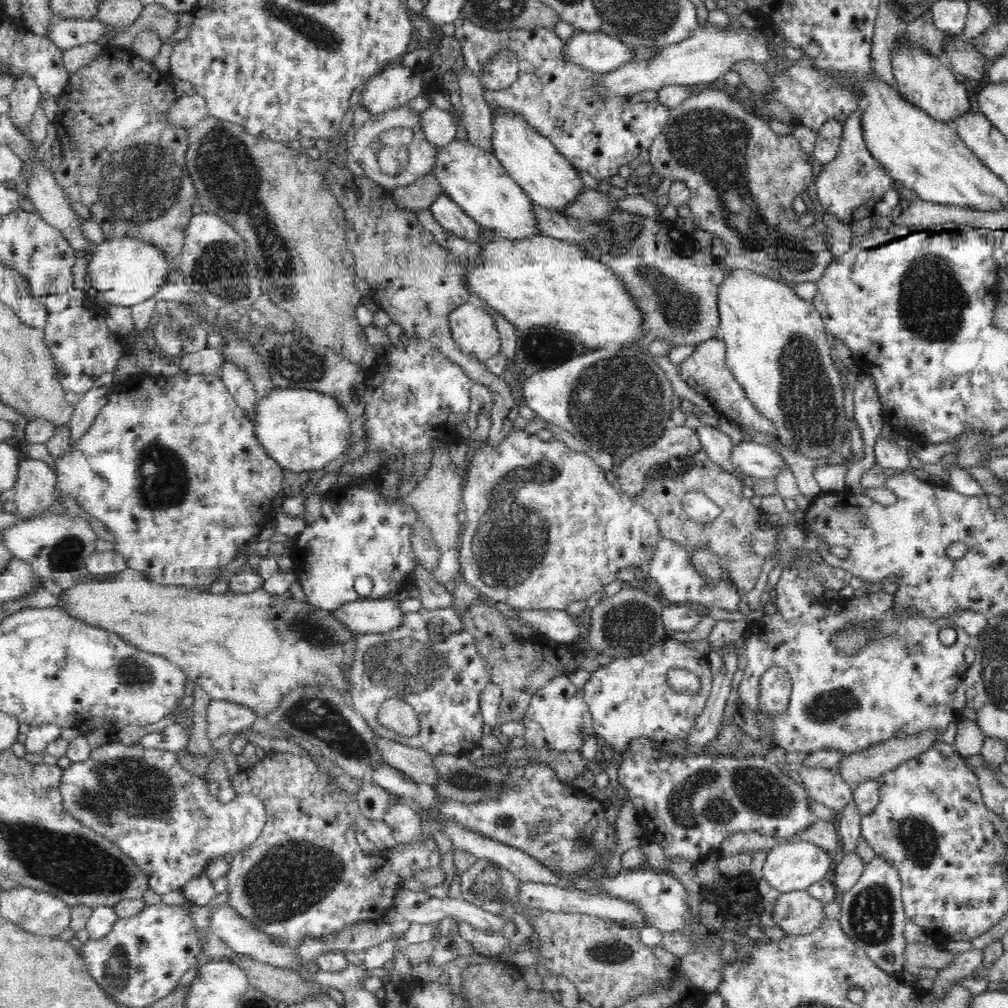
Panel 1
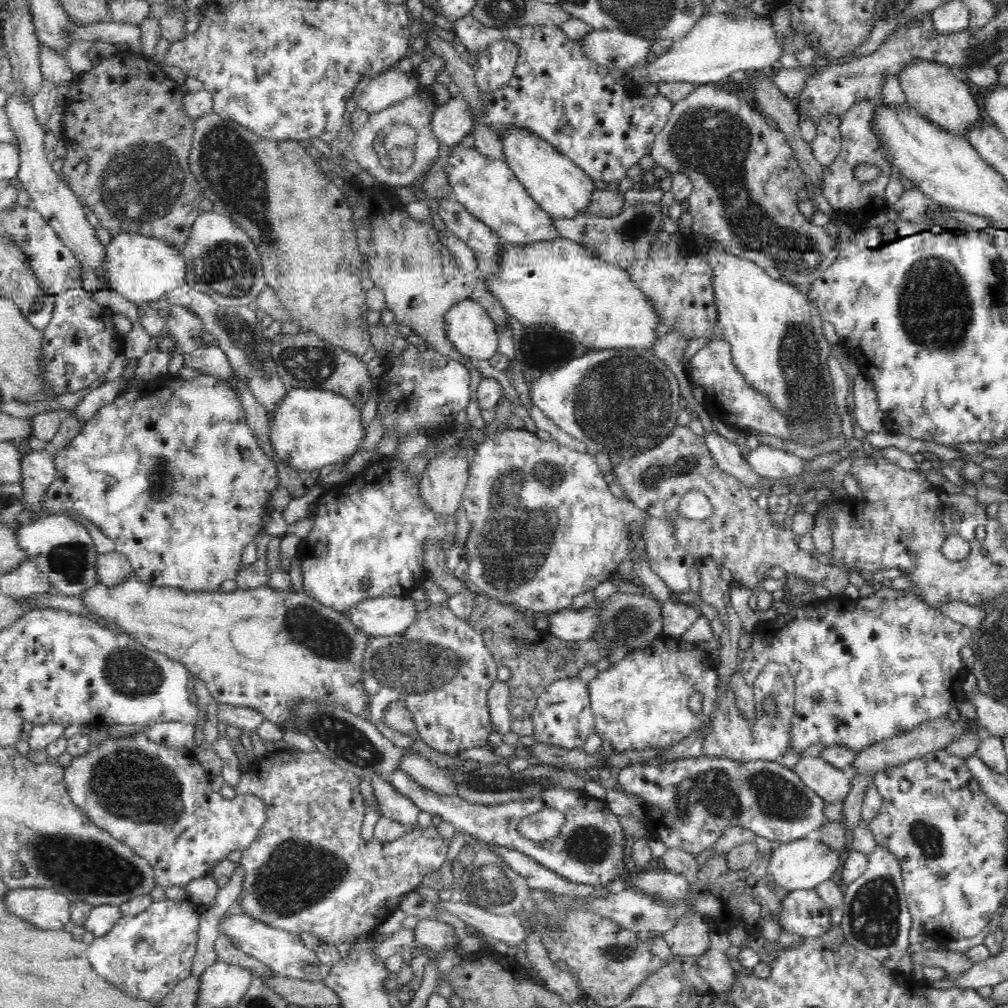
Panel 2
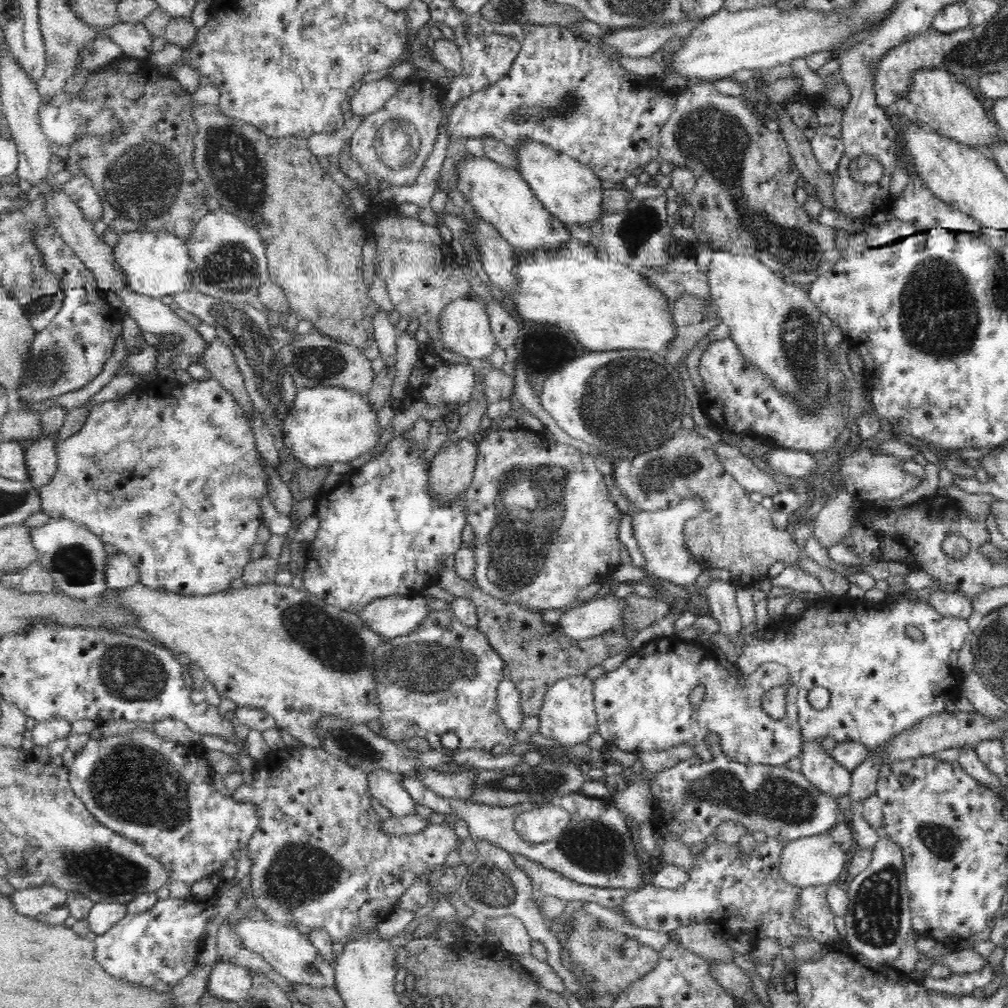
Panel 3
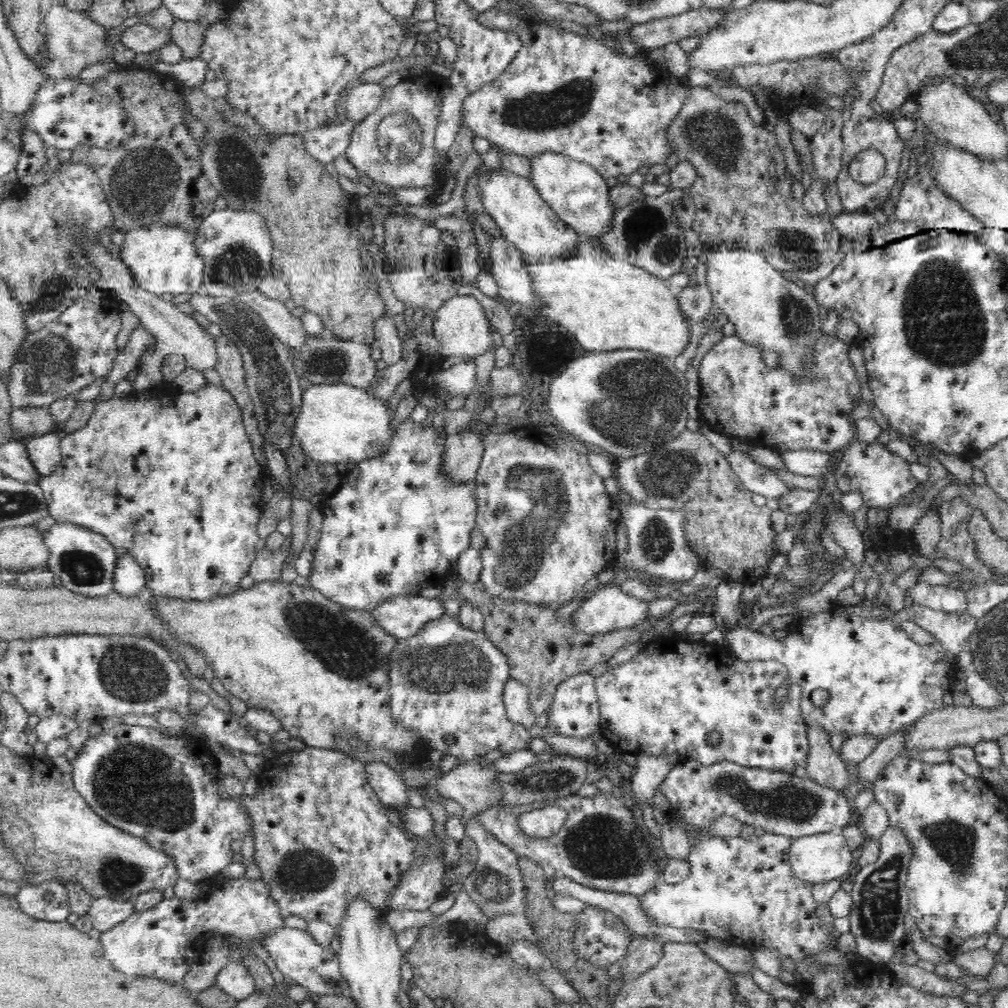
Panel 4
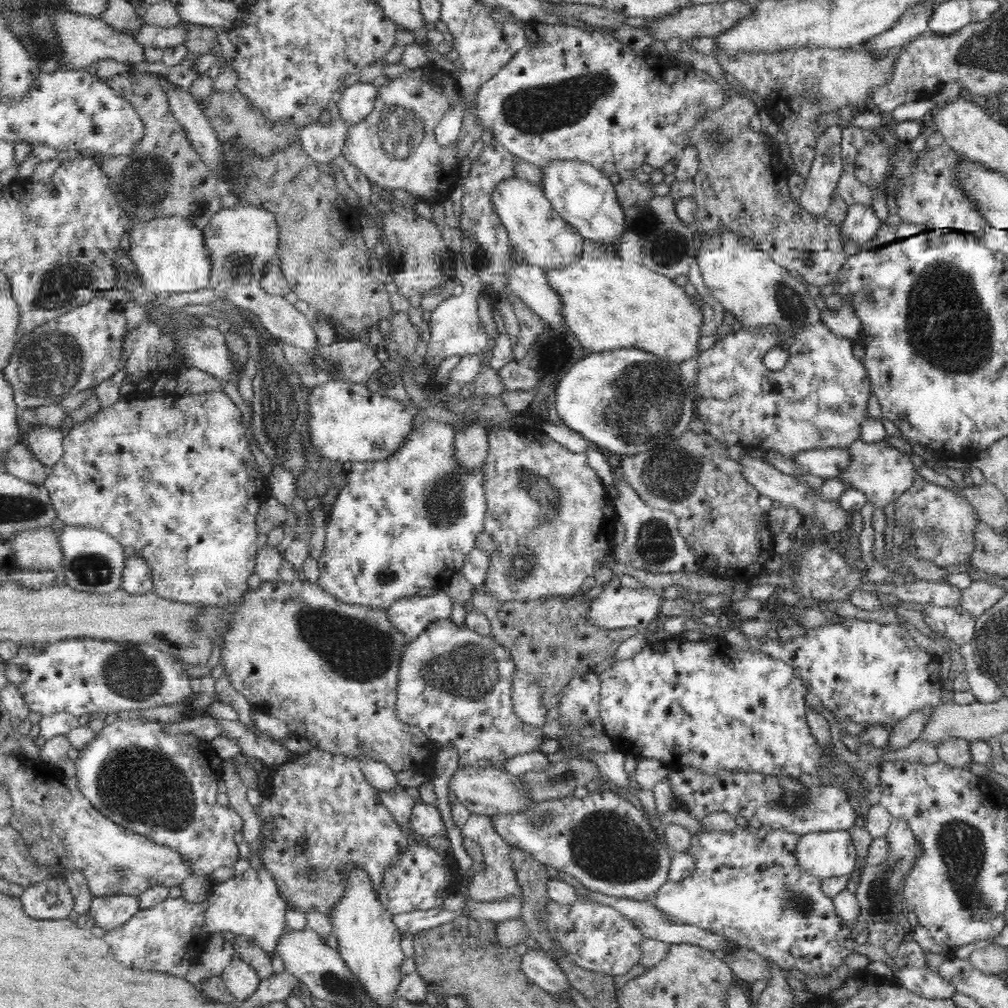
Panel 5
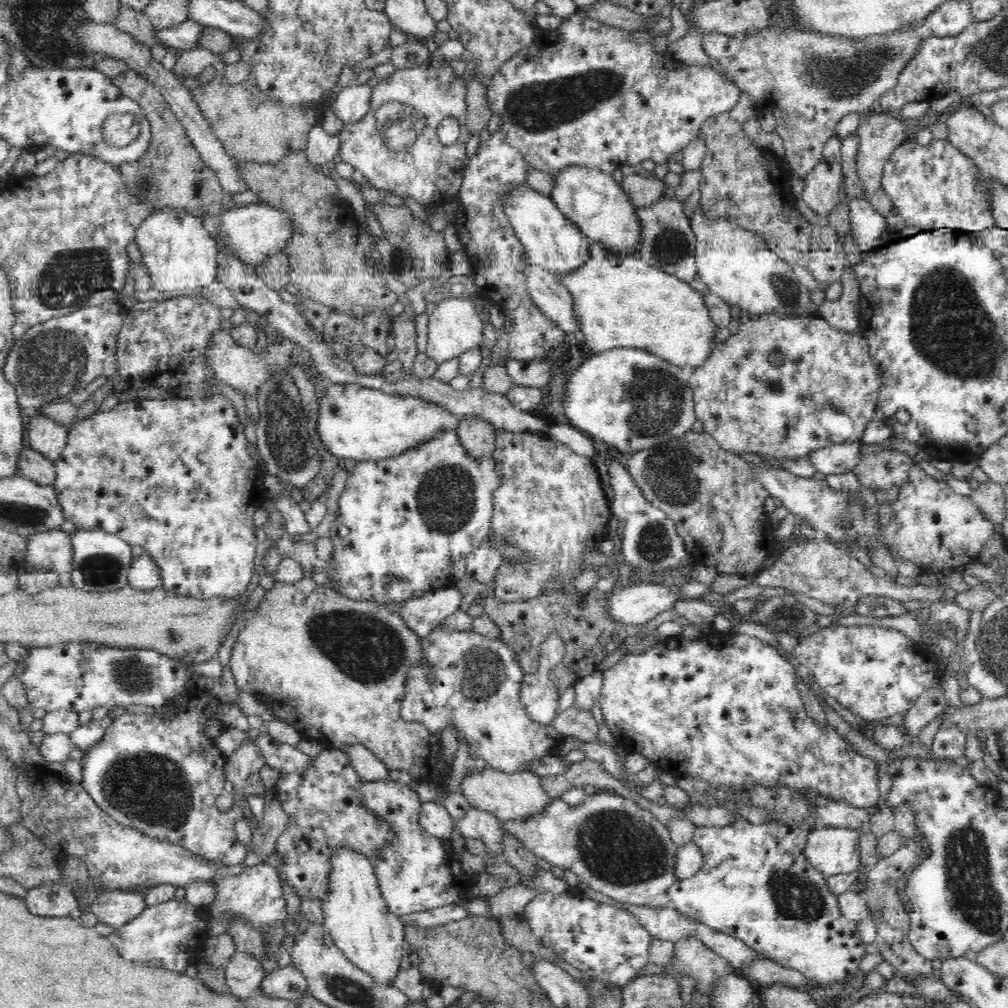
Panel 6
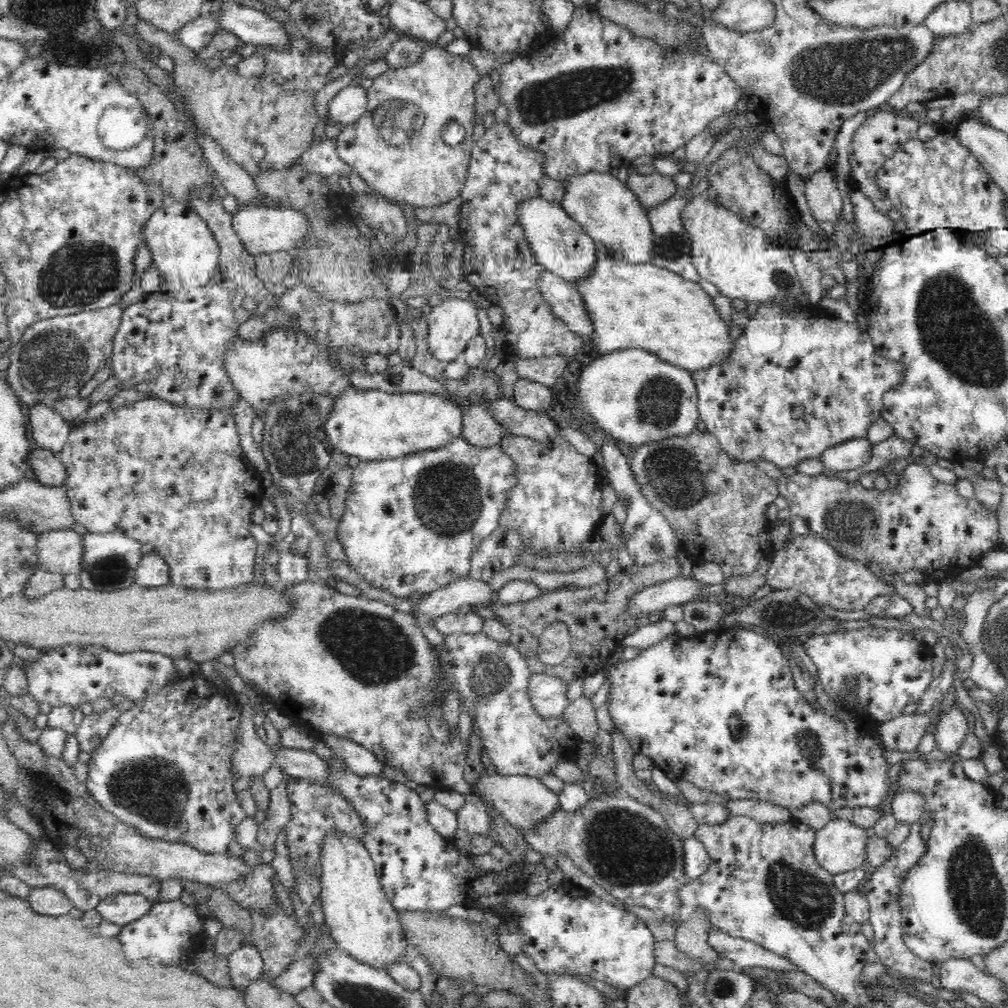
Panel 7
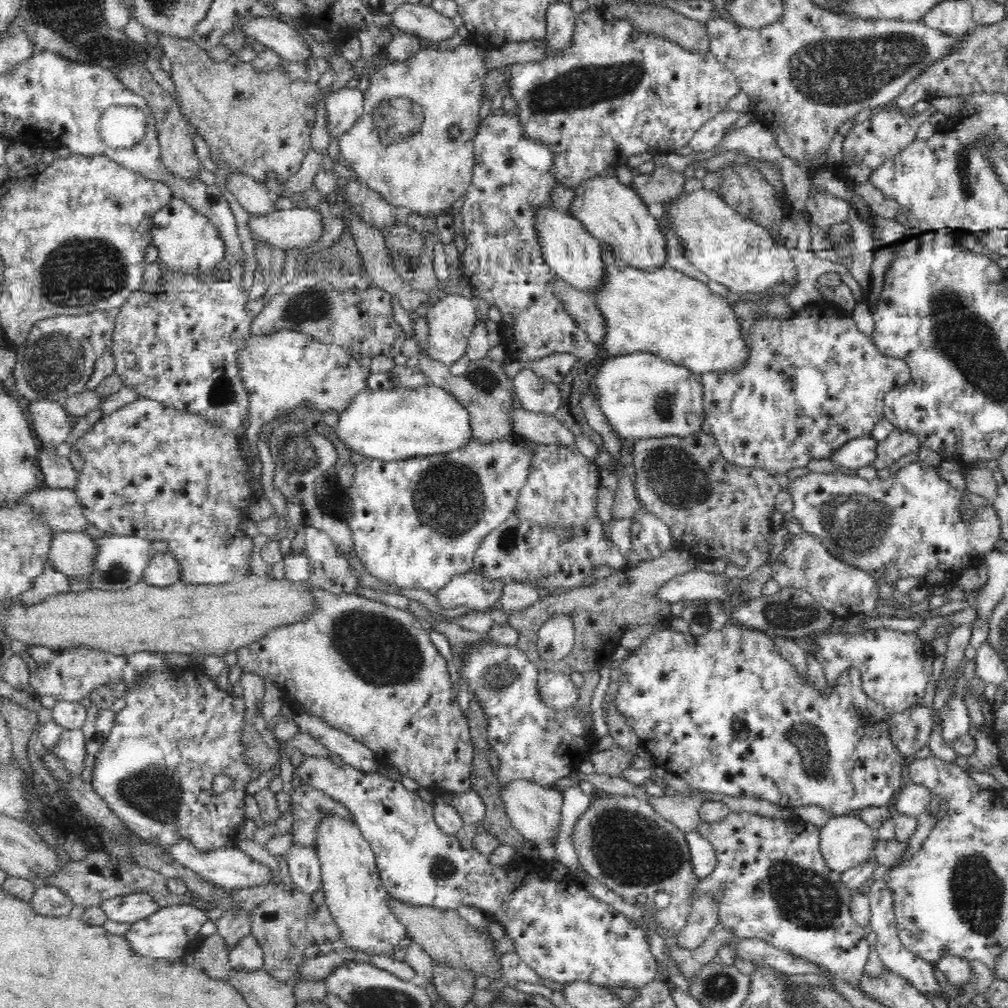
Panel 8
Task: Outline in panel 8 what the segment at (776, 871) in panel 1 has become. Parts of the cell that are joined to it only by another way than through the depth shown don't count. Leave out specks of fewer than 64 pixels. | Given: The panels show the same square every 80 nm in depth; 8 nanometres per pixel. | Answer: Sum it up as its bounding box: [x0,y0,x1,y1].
[821,815,877,872]

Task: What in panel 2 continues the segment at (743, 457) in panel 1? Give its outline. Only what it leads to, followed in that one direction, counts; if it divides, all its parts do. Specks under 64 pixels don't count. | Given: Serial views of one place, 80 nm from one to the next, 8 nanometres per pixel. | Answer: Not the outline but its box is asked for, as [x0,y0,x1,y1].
[744,444,808,480]

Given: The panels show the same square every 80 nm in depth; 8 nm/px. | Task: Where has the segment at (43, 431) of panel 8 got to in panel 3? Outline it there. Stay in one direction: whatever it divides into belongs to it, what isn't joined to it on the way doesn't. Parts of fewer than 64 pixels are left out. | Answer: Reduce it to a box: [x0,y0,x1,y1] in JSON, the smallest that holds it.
[25,435,57,490]

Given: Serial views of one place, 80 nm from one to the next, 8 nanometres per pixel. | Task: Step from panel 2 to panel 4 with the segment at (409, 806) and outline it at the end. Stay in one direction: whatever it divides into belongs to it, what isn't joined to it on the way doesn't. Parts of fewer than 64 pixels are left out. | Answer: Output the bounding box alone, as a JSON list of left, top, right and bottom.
[364,762,408,808]

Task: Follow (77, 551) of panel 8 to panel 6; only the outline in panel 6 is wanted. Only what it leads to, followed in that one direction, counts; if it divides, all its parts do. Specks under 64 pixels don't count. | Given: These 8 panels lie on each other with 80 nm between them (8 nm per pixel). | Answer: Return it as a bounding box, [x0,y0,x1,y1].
[26,529,74,573]

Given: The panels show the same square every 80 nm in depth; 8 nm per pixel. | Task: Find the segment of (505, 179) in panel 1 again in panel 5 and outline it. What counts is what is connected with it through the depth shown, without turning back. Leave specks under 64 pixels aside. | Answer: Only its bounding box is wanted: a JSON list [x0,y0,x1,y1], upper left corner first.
[493,178,584,270]

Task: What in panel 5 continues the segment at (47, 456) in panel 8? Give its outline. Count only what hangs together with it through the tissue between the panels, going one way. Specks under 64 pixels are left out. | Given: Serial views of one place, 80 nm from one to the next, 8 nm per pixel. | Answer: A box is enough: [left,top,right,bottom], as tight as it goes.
[6,443,52,485]

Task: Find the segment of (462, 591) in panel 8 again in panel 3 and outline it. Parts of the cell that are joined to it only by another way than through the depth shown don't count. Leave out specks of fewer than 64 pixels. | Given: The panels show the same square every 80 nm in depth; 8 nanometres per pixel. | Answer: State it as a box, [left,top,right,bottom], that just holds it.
[356,594,432,639]

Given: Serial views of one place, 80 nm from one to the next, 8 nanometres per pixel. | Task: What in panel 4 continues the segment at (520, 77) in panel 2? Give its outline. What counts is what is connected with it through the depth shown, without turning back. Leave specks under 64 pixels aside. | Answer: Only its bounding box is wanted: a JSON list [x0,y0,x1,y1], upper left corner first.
[460,8,693,178]

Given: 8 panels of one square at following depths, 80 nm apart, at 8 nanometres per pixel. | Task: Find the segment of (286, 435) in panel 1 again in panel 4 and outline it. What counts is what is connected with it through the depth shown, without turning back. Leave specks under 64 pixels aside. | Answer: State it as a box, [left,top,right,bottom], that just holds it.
[294,382,394,465]

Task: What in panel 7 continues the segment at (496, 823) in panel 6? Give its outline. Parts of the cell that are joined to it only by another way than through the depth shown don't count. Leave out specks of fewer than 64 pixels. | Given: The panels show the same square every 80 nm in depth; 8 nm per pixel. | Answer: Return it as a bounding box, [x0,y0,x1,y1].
[458,795,490,835]

